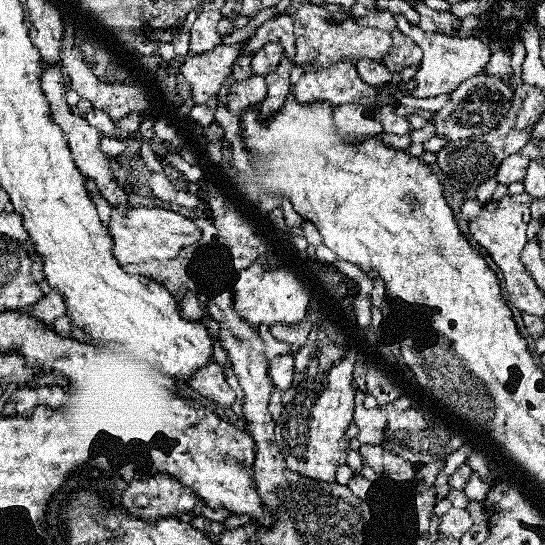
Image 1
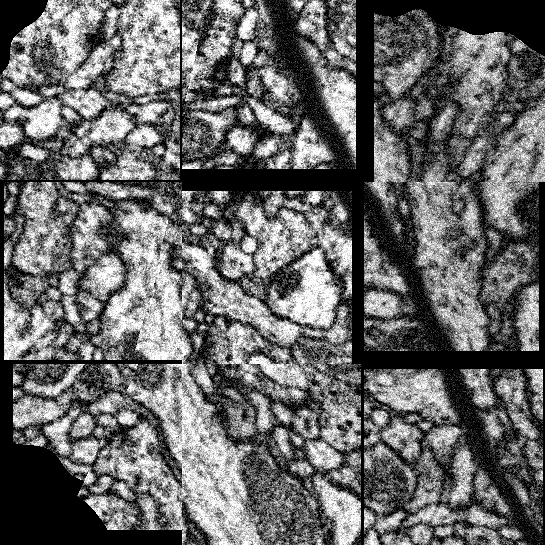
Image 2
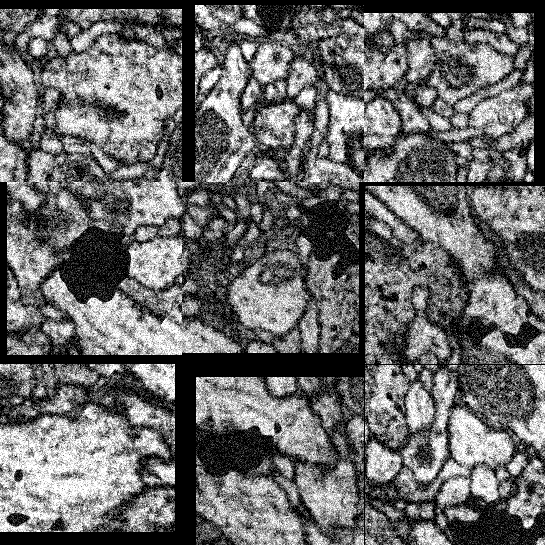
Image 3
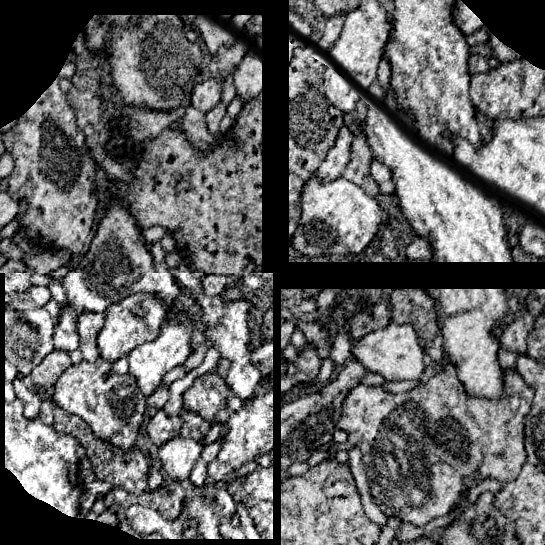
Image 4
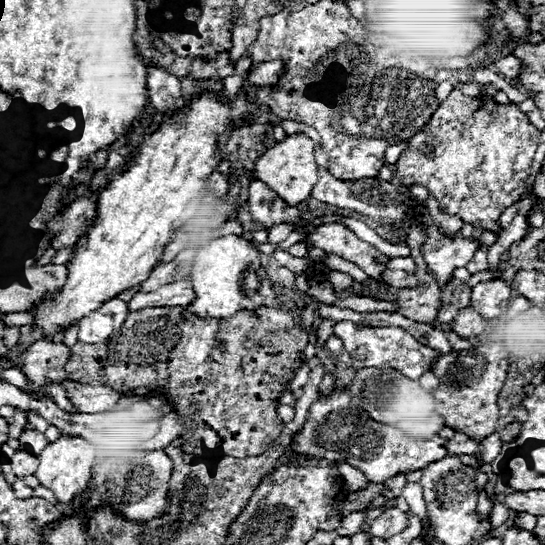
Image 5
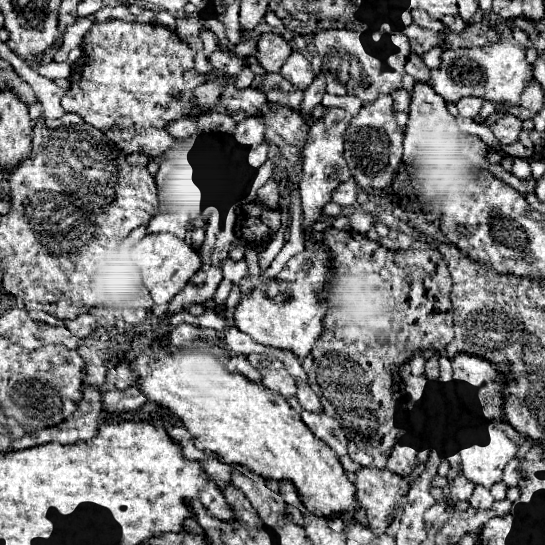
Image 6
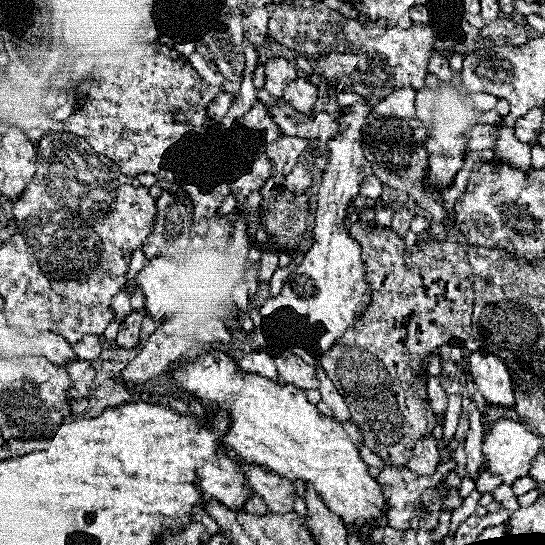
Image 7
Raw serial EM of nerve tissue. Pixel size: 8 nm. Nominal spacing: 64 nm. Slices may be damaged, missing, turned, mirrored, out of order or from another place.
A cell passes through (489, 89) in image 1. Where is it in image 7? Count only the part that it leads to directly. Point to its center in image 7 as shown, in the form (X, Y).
(528, 128)

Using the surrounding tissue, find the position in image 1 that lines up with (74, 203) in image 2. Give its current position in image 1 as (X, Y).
(308, 68)

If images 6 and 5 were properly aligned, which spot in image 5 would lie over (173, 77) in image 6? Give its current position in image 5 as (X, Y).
(470, 202)

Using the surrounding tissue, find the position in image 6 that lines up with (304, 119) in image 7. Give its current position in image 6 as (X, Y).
(304, 99)

